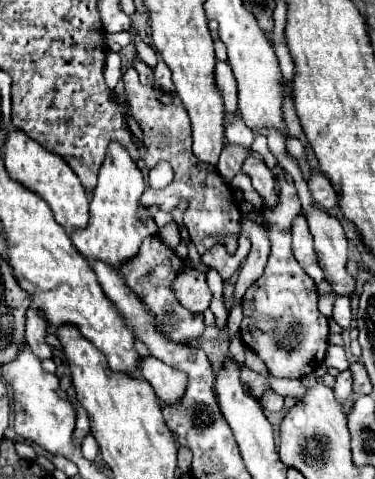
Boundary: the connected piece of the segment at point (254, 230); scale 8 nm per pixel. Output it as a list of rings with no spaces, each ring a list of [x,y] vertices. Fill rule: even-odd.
[[[243,219],[241,225],[243,225],[245,233],[249,233],[249,239],[251,239],[251,253],[247,255],[247,259],[245,259],[241,271],[239,271],[239,277],[237,277],[237,283],[235,283],[235,291],[233,291],[231,301],[225,303],[225,309],[227,309],[227,311],[231,311],[231,309],[237,305],[237,301],[243,299],[245,291],[261,277],[263,267],[265,267],[265,263],[267,263],[267,259],[269,259],[269,249],[271,249],[269,239],[267,239],[265,231],[263,231],[259,225],[251,223],[251,221],[247,221],[247,219]]]

